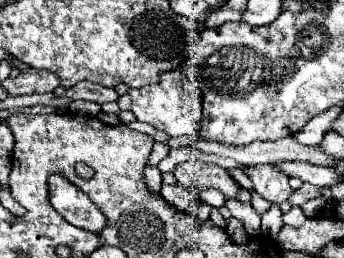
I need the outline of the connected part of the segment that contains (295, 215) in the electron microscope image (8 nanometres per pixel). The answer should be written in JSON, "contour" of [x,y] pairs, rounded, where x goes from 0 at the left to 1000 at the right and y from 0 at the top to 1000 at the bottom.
{"contour":[[[852,798],[834,829],[823,829],[823,860],[828,860],[834,876],[852,876],[852,884],[881,876],[881,853],[887,853],[887,829],[881,829],[875,806],[863,806],[863,798]]]}

